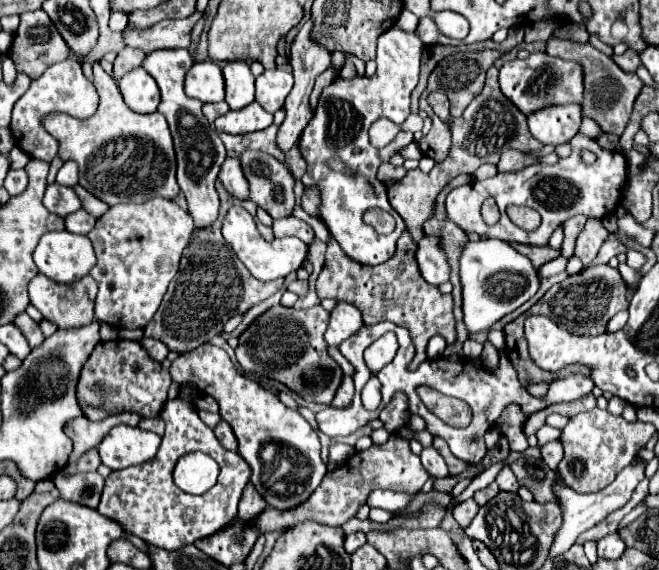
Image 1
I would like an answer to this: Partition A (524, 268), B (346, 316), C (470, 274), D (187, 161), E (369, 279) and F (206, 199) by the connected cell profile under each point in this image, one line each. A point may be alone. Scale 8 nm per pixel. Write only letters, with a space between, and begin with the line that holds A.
A C
B
D F
E

